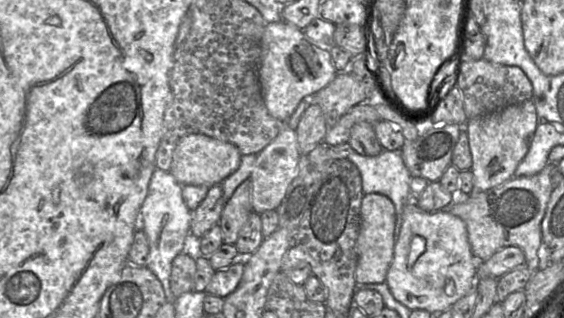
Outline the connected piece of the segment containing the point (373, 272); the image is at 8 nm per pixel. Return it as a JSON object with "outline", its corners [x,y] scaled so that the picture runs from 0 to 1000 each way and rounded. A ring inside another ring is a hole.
{"outline":[[[672,607],[647,610],[638,657],[638,726],[633,748],[633,893],[679,890],[695,824],[700,774],[702,660],[697,635]]]}

